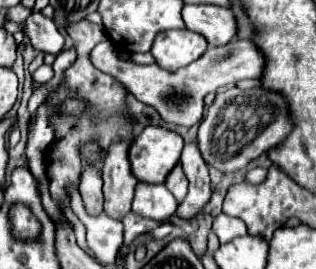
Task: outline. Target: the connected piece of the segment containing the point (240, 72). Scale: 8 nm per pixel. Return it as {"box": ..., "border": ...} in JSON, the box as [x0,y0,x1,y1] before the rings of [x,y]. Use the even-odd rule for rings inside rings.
{"box":[89,38,265,126],"border":[[[251,38],[233,40],[225,46],[209,48],[199,60],[195,60],[193,64],[189,64],[181,70],[175,70],[175,72],[169,72],[169,70],[165,70],[157,64],[141,66],[141,64],[135,64],[135,62],[119,60],[117,52],[115,52],[115,48],[109,40],[97,44],[91,50],[89,58],[91,58],[93,66],[103,70],[105,74],[111,74],[115,80],[123,82],[123,86],[137,100],[153,106],[165,122],[179,124],[179,126],[193,126],[203,118],[203,98],[205,98],[205,94],[217,92],[217,88],[227,86],[227,84],[235,84],[235,82],[245,80],[245,78],[257,78],[257,76],[263,74],[263,66],[265,66],[265,60],[263,60],[261,52],[255,48]]]}

